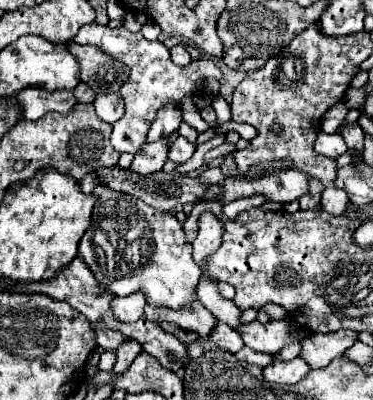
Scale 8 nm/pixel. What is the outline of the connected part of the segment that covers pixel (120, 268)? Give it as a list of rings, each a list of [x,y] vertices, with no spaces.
[[[97,185],[93,193],[99,195],[99,201],[95,203],[91,225],[81,239],[79,255],[95,271],[95,277],[107,283],[117,297],[143,291],[151,307],[187,309],[195,303],[201,269],[191,259],[191,245],[185,241],[179,221],[149,207],[139,197],[111,187]]]

